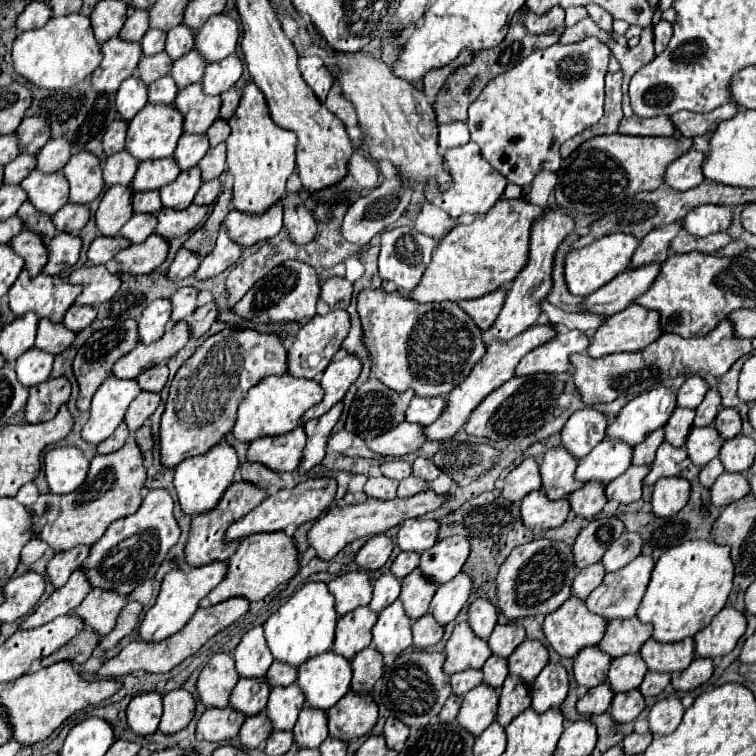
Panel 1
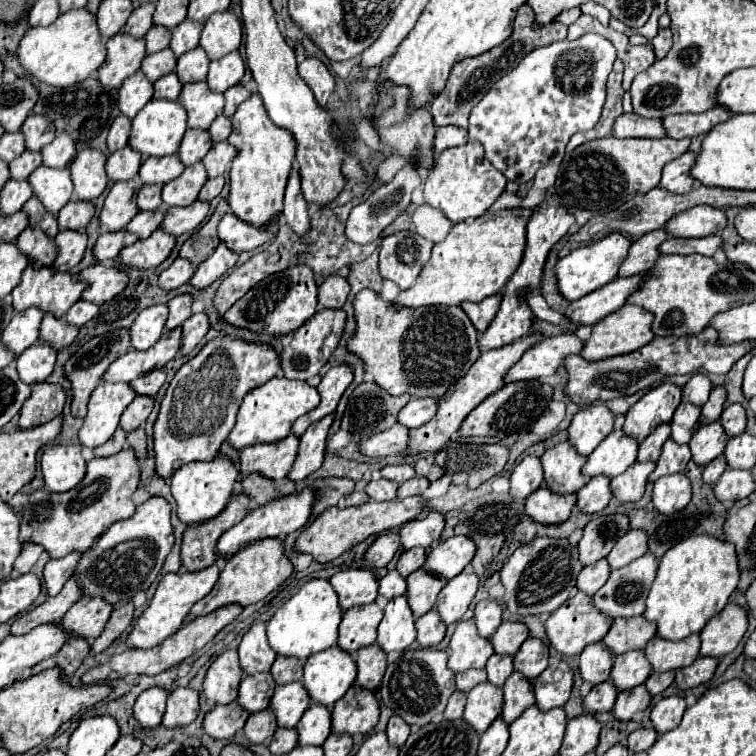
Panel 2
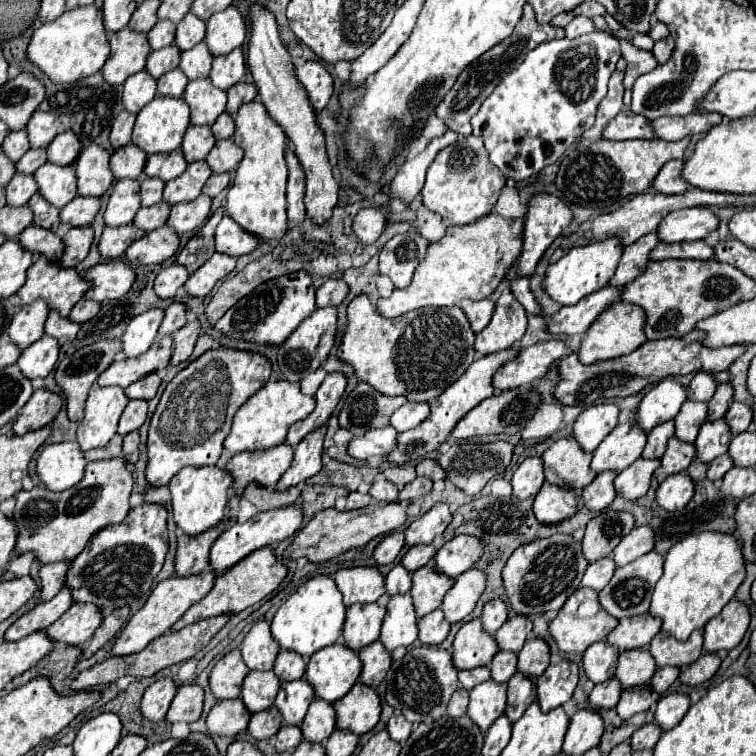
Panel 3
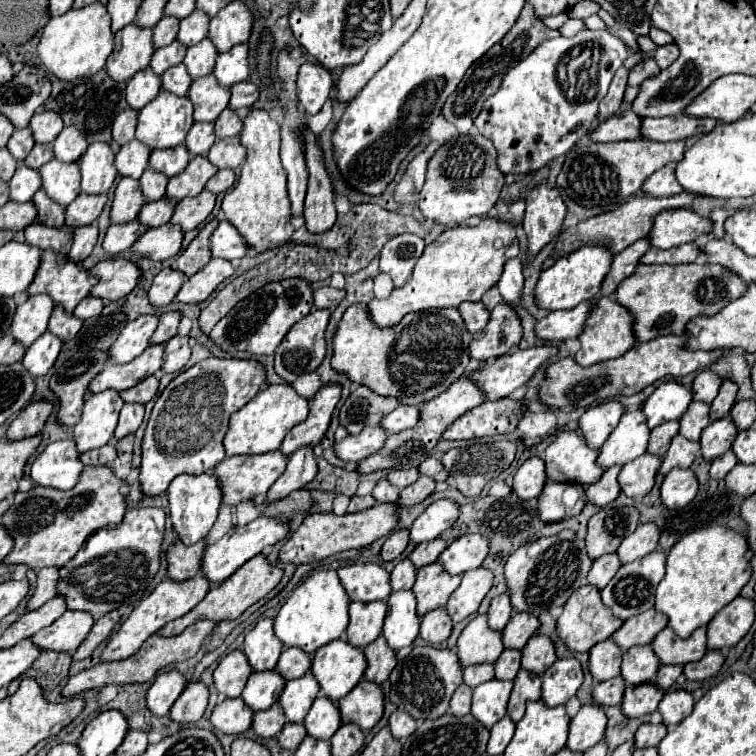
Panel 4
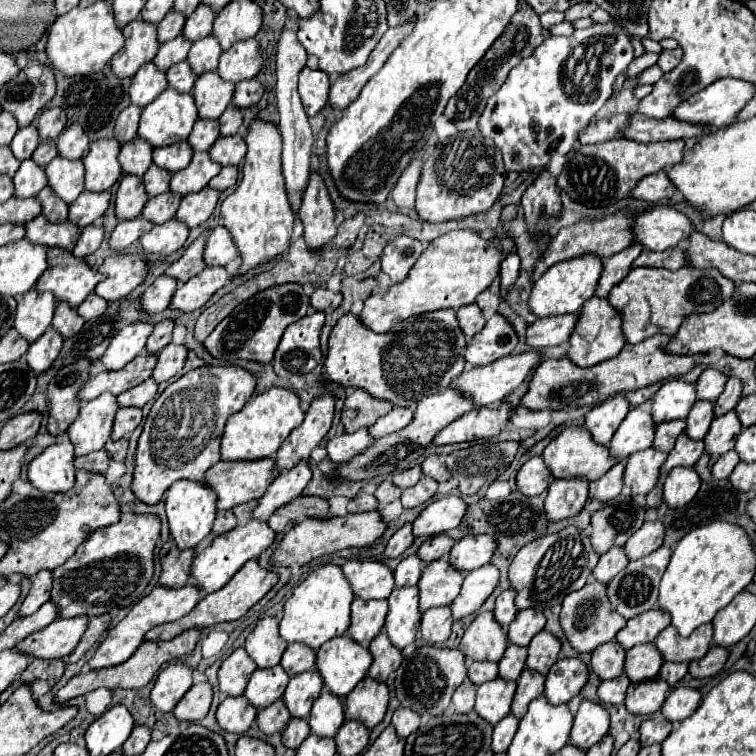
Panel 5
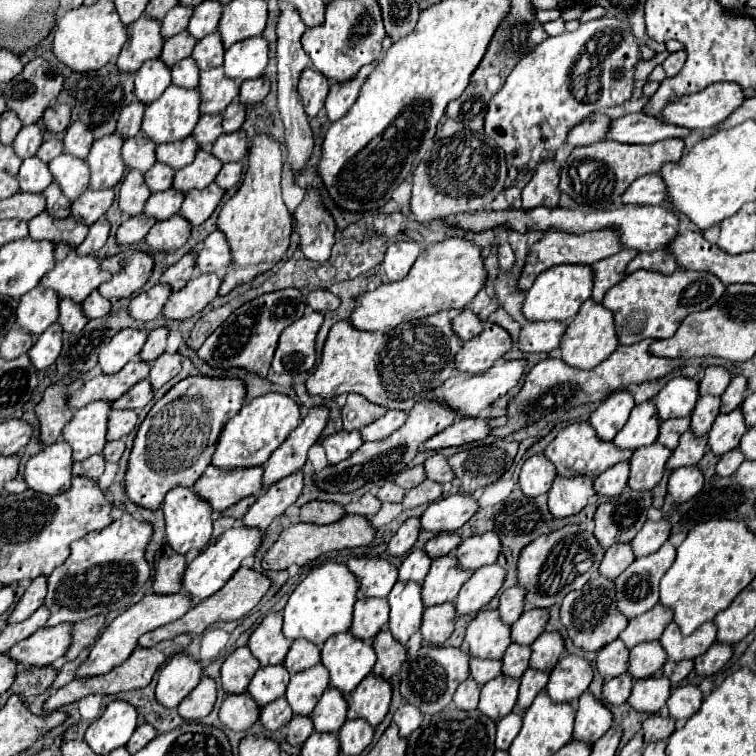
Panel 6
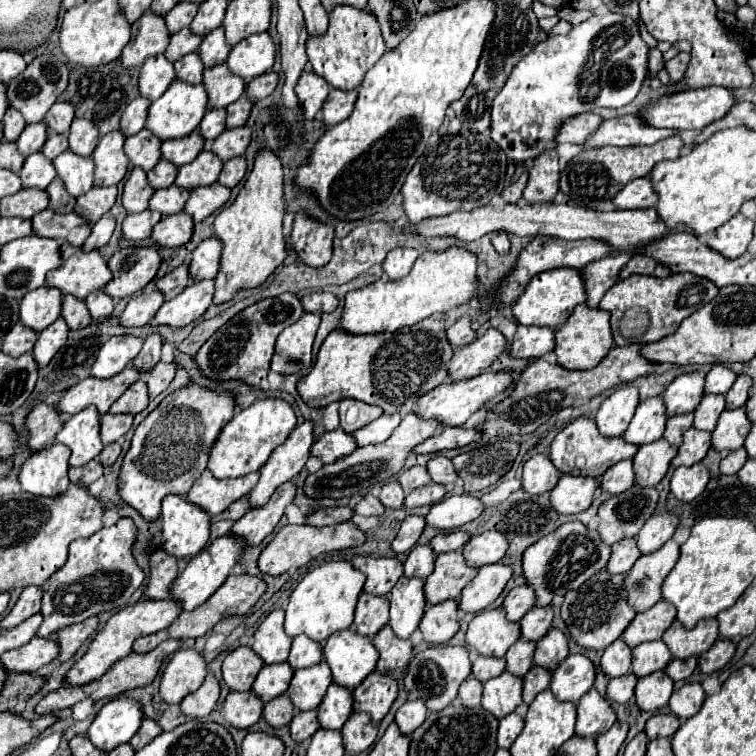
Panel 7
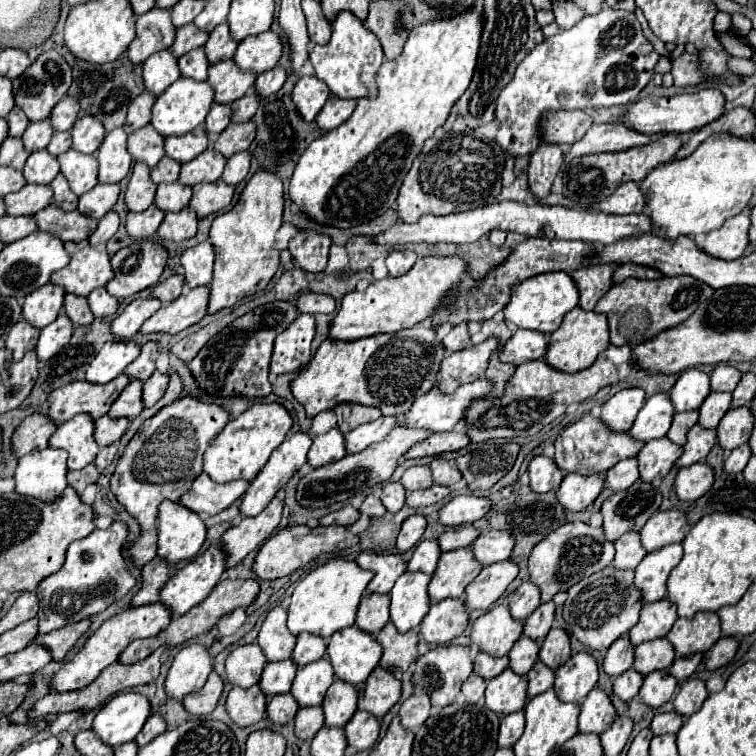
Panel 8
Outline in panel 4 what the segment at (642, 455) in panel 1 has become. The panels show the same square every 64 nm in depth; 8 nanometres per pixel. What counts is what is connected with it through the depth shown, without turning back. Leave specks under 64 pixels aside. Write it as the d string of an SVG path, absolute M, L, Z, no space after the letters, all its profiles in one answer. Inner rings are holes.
M672 420L672 422L664 422L660 426L656 426L652 432L650 432L650 442L648 442L648 454L654 454L654 456L664 456L666 450L668 450L668 444L670 440L678 434L678 422Z

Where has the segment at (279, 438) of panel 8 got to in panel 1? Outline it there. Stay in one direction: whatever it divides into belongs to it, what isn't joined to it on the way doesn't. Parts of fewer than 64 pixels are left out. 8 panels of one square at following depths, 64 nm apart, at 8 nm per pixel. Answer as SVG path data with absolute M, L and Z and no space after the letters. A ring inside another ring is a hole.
M288 374L282 376L266 376L262 378L252 390L246 394L246 398L240 402L238 418L232 428L232 434L238 440L252 442L262 436L278 436L294 430L300 426L300 420L308 408L318 404L322 400L322 386L316 380L308 378L294 378Z

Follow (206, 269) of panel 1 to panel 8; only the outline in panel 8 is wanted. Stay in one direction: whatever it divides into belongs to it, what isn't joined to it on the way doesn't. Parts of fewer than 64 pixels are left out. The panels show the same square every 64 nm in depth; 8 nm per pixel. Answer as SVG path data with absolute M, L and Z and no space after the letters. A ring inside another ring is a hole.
M210 286L190 288L178 300L170 304L162 304L160 310L142 324L140 332L142 334L152 334L152 332L178 334L180 330L200 322L206 316L208 296L210 296Z

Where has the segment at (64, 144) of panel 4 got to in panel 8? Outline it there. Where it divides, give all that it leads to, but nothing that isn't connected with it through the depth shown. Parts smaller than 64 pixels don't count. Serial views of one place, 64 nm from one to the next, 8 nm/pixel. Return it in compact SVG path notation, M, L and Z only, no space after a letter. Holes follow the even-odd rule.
M82 116L76 120L76 124L70 130L72 134L72 148L82 154L94 154L100 146L100 140L104 140L104 128L100 120L92 120L92 116Z

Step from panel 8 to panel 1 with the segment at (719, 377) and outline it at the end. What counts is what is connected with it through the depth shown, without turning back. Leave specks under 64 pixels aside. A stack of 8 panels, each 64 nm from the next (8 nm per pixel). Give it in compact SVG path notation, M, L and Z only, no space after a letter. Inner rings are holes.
M690 376L678 390L678 406L694 410L704 398L704 392L708 392L708 384L700 376Z

